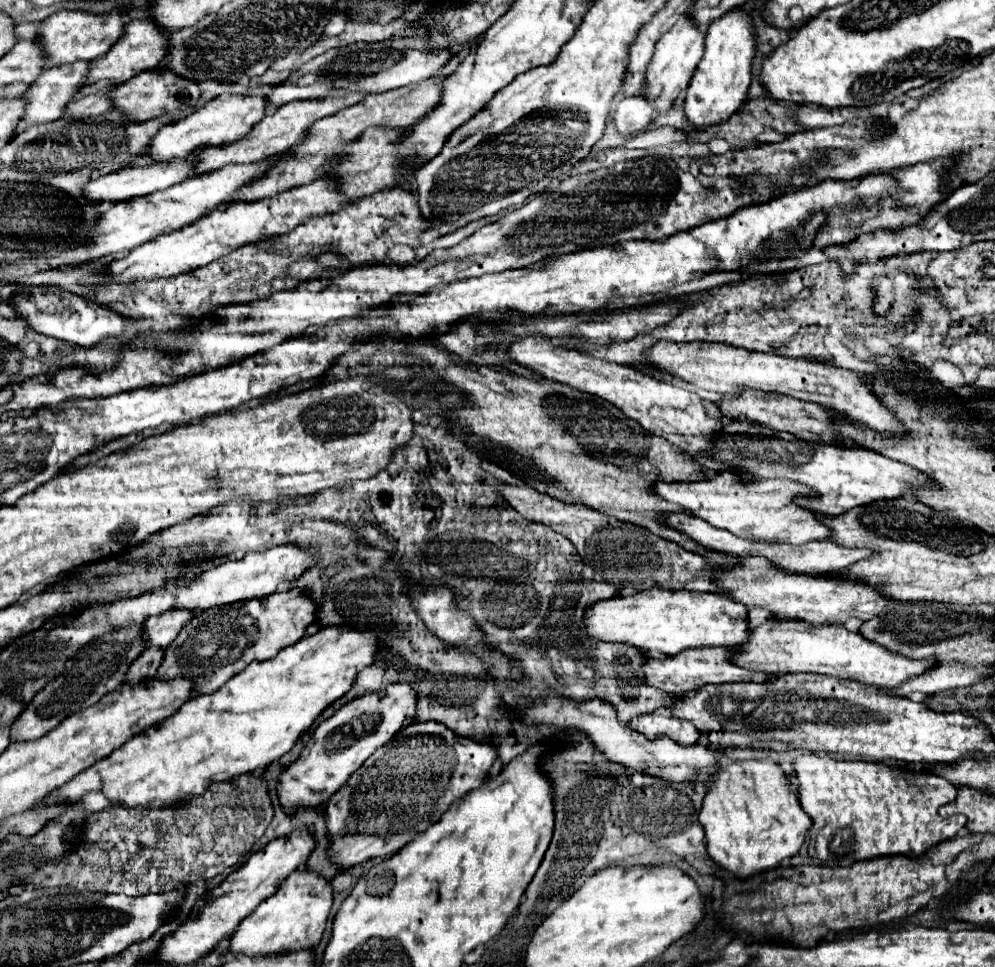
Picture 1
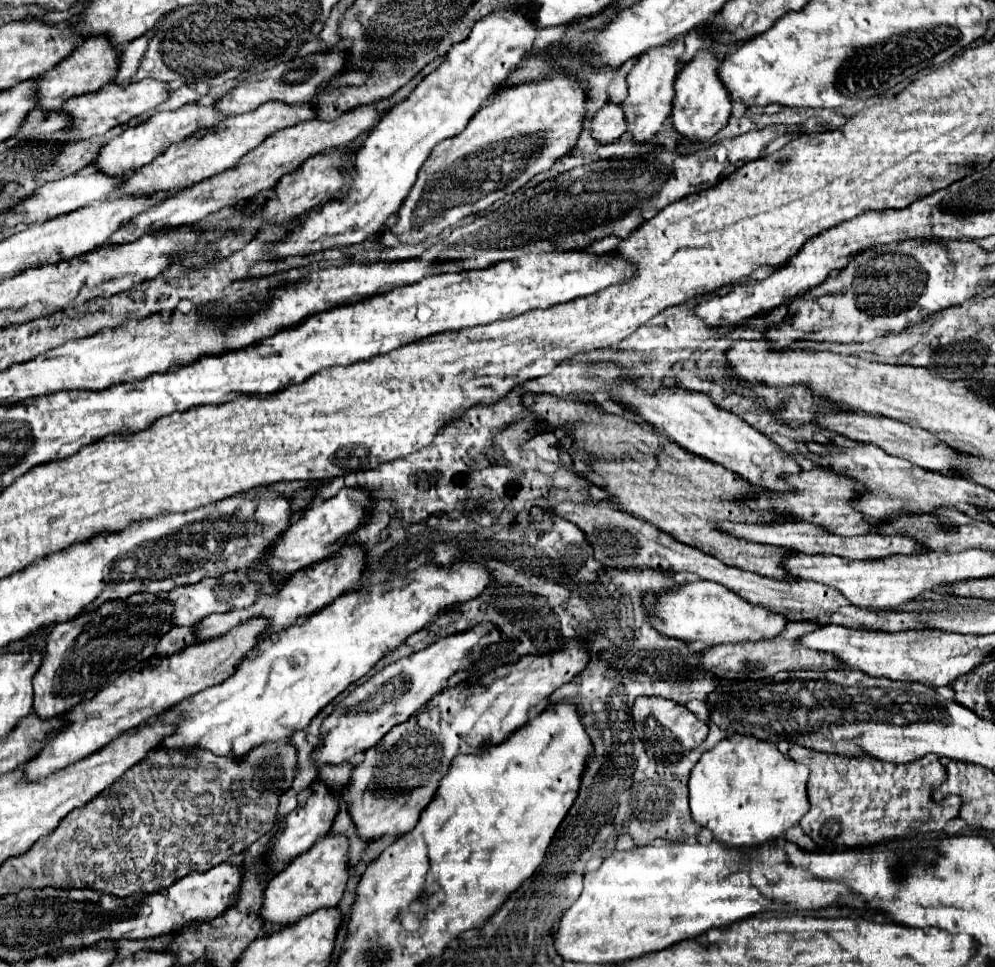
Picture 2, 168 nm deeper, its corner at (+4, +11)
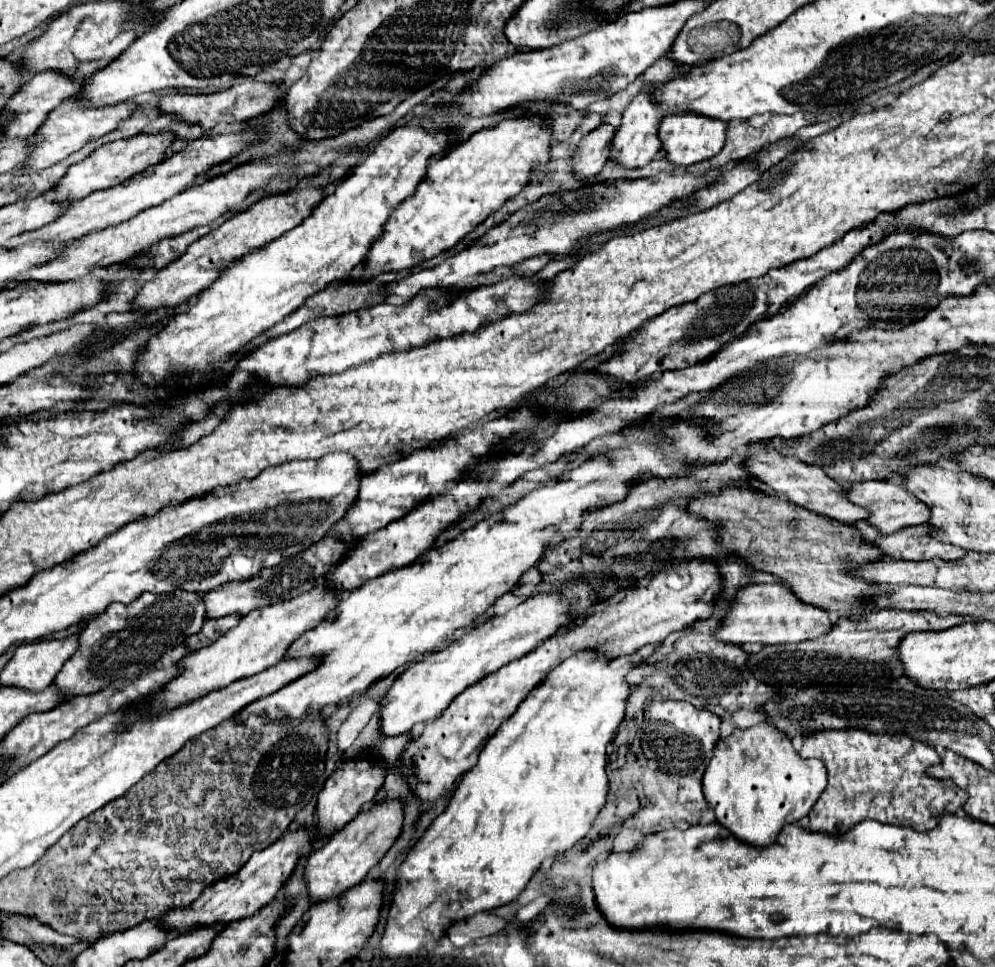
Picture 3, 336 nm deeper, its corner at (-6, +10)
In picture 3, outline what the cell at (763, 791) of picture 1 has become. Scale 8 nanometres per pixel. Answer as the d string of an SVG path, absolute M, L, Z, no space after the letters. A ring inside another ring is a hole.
M770 724L734 730L730 738L718 742L702 780L704 798L714 810L716 822L750 846L770 846L786 824L796 824L810 812L824 788L824 764L800 758L790 740Z

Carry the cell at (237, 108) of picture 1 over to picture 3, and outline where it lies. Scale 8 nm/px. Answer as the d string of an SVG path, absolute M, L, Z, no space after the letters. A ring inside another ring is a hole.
M160 132L160 134L136 134L126 140L116 140L110 144L102 144L98 150L94 150L86 160L74 164L68 174L58 182L54 188L52 198L54 200L80 200L96 190L106 190L110 186L116 186L118 182L124 182L126 178L132 178L140 170L146 170L146 166L154 166L154 162L160 162L164 152L176 142L176 136L172 132Z

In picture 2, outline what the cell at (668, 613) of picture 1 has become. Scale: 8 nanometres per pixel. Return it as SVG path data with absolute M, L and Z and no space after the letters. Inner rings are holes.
M694 581L678 587L676 591L664 593L660 597L646 595L644 599L646 611L654 615L652 625L670 635L674 639L682 639L686 643L704 643L704 645L720 645L720 643L738 643L738 641L760 641L768 637L776 637L784 631L788 619L772 609L762 605L752 605L734 591L726 589L714 581Z

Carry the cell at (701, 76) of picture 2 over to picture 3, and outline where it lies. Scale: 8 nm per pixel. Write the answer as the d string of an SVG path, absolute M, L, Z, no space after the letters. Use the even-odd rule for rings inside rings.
M668 114L660 126L660 138L666 150L666 158L670 162L686 166L716 156L724 148L726 130L728 124L718 122L718 118L702 118L702 114Z

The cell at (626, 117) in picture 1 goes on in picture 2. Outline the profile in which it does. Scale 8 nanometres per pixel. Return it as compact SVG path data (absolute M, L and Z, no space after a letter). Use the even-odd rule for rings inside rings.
M606 103L592 119L590 125L590 133L592 137L602 143L614 143L616 139L620 139L626 133L626 125L624 125L624 113L620 109L620 105L614 103Z

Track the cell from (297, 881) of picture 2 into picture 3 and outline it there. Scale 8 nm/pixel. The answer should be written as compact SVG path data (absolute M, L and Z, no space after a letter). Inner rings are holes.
M374 802L368 810L360 812L350 824L334 832L328 842L308 856L304 868L304 880L308 898L312 902L324 902L342 896L346 890L358 886L366 874L380 862L386 850L396 842L402 828L402 806L400 802Z

